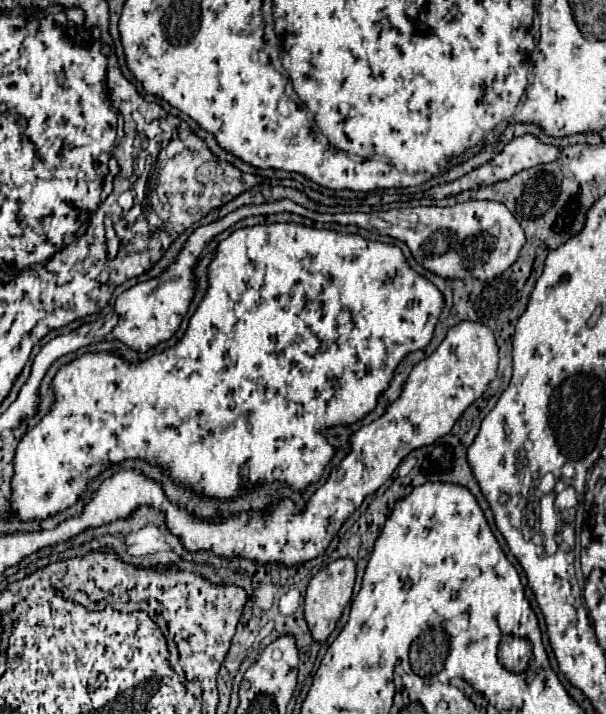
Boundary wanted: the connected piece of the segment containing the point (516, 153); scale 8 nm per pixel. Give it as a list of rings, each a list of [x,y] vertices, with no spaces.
[[[523,135],[513,141],[509,141],[501,153],[491,157],[485,165],[473,169],[475,185],[491,185],[499,179],[509,179],[517,171],[523,171],[527,167],[535,167],[541,163],[555,161],[561,153],[561,147],[541,143],[535,135]]]

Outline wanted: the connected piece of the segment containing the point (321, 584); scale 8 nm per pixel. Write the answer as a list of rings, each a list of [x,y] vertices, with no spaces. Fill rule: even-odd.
[[[349,557],[333,561],[329,567],[319,571],[309,581],[307,593],[305,593],[305,621],[307,621],[315,641],[325,641],[333,633],[333,629],[337,627],[337,621],[343,615],[343,609],[351,601],[353,583],[355,583],[355,563]]]

